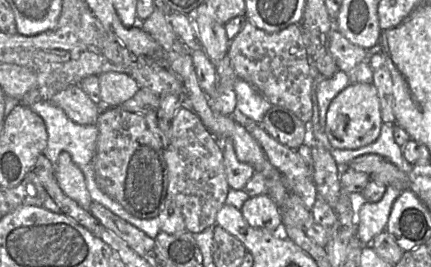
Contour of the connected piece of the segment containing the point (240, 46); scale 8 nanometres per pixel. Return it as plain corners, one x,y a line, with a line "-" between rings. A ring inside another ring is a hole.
246,20
238,35
229,41
227,56
239,79
252,85
272,105
289,109
302,122
311,125
315,79
312,76
301,22
279,32
267,33

